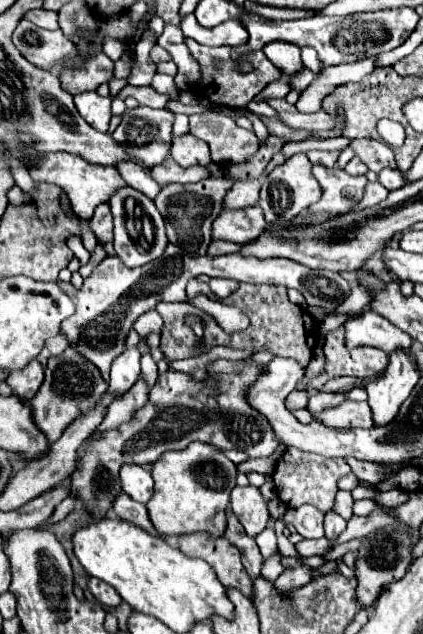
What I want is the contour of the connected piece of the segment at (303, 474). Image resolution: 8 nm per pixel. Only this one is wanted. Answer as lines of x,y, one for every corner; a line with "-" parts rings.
286,452
283,457
286,456
290,461
279,461
273,473
273,481
275,481
275,487
277,487
277,493
279,493
279,499
289,507
289,509
297,509
305,503
311,503
315,505
319,511
327,513
331,511
333,507
333,501
335,501
335,493
337,493
337,481
339,477
351,473
351,468
346,463
345,459
337,458
324,458
317,456
317,458
307,458
306,456
312,454
304,452
306,455
303,457
291,457

